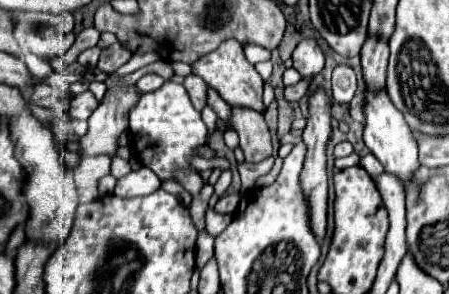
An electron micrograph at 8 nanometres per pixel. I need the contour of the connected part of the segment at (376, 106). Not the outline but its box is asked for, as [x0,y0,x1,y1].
[362,89,420,181]

